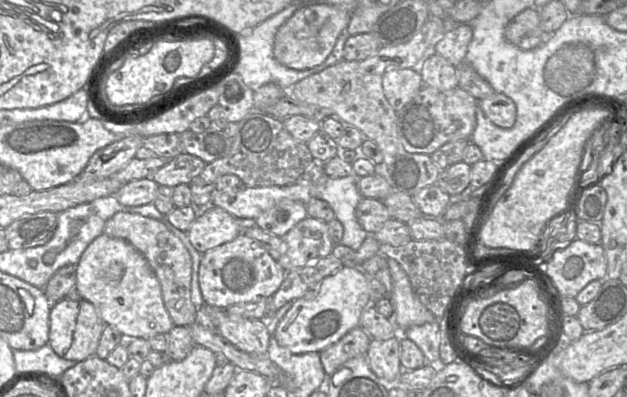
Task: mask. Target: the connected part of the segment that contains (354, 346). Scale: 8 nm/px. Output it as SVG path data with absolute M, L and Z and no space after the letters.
M360 326L349 330L339 341L320 351L320 359L327 375L332 375L347 360L366 355L371 337Z

